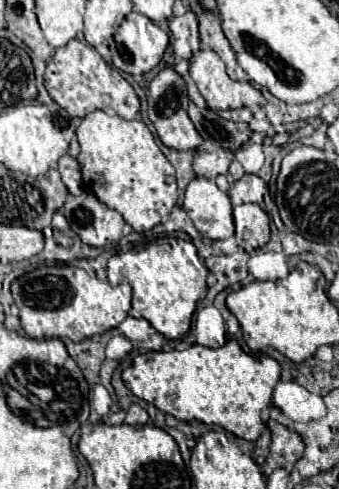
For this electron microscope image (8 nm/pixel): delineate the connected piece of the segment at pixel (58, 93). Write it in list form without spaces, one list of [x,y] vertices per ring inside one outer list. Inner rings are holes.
[[[71,39],[65,47],[59,47],[45,69],[45,89],[51,99],[59,103],[71,117],[83,119],[85,115],[101,109],[115,111],[123,119],[135,119],[139,113],[139,97],[133,87],[119,75],[115,67],[109,67],[103,57],[87,43]]]

